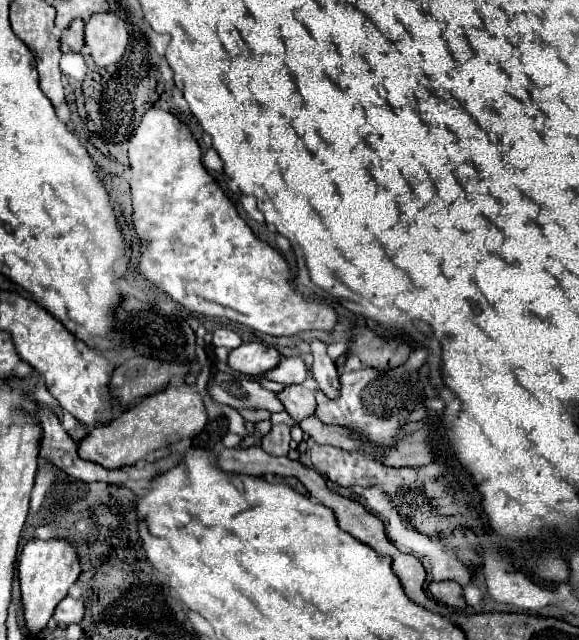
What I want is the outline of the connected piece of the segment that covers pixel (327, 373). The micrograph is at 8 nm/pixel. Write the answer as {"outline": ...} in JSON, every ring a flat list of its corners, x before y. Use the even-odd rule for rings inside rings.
{"outline":[[311,340,311,354,313,354,311,376,319,384,319,390,327,398,337,398,341,384,335,362,327,356,327,344,323,344,321,340]]}

